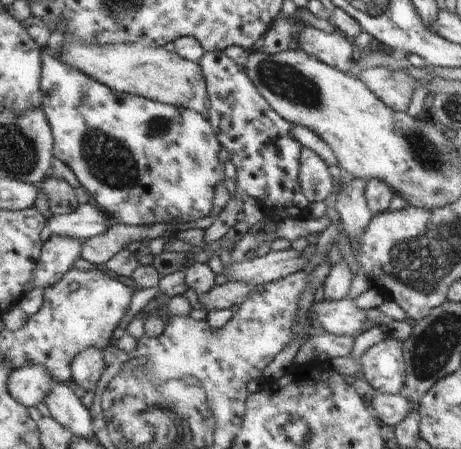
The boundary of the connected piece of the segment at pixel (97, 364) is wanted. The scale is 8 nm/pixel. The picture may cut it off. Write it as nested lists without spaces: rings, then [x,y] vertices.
[[[85,348],[79,352],[71,362],[71,382],[79,386],[79,394],[93,390],[103,374],[105,360],[103,350],[99,348]]]

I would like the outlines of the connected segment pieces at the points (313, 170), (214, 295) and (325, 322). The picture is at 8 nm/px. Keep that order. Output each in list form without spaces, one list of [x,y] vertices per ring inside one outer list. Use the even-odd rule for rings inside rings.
[[[303,148],[299,156],[299,184],[303,196],[309,202],[323,202],[329,196],[329,192],[335,188],[331,186],[327,164],[307,148]]]
[[[225,282],[223,286],[213,286],[207,294],[197,296],[195,304],[197,304],[197,308],[203,308],[207,312],[225,310],[233,304],[241,304],[253,288],[255,286],[245,286],[241,282]]]
[[[321,300],[311,306],[313,318],[319,322],[325,334],[357,338],[363,330],[365,312],[355,308],[353,300]]]

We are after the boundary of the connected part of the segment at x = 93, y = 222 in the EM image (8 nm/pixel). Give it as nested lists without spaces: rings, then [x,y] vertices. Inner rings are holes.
[[[79,206],[67,216],[51,216],[49,232],[51,236],[65,236],[73,240],[89,240],[101,236],[109,230],[109,220],[95,206]]]

